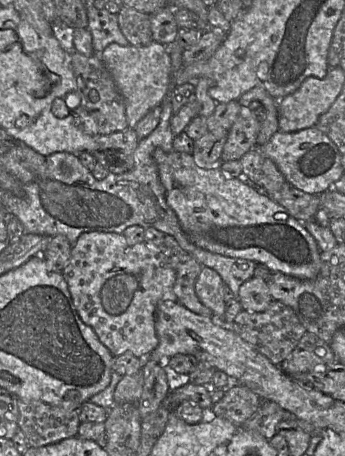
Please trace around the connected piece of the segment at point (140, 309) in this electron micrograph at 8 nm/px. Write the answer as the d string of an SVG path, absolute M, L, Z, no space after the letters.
M87 232L79 236L71 246L70 260L62 271L67 282L74 306L82 321L93 328L99 340L114 357L127 352L138 358L149 356L158 346L155 331L155 314L162 301L176 301L173 286L176 273L169 252L150 248L144 242L130 245L122 234L107 232Z

